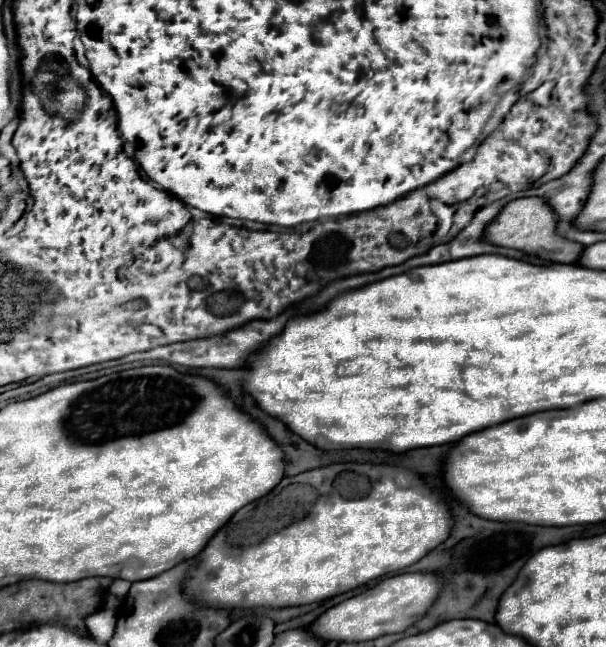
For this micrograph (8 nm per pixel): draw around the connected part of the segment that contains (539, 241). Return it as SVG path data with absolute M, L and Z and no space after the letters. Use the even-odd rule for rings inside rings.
M524 197L524 199L514 199L506 203L504 209L496 215L496 219L486 225L482 239L492 245L512 247L518 251L532 253L552 263L574 263L582 253L582 245L572 243L556 233L556 215L538 197Z

